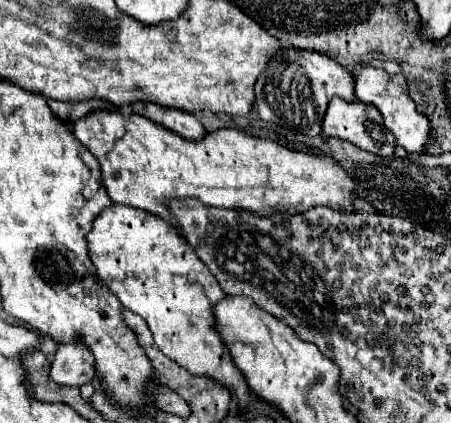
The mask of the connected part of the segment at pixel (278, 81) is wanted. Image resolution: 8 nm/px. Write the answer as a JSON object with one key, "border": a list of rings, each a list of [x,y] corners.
{"border":[[[283,49],[271,57],[267,71],[257,79],[255,107],[263,121],[279,123],[297,133],[319,135],[327,103],[335,95],[355,101],[355,77],[347,67],[323,53]]]}

